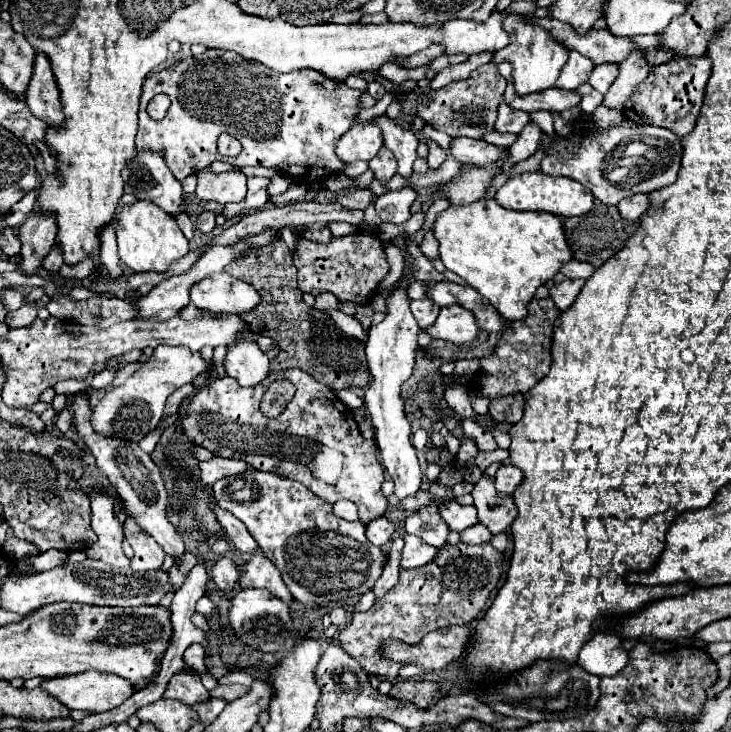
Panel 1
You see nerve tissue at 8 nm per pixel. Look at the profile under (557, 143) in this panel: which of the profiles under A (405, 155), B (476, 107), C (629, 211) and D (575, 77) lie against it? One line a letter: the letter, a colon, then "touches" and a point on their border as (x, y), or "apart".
A: apart
B: apart
C: touches (630, 195)
D: apart

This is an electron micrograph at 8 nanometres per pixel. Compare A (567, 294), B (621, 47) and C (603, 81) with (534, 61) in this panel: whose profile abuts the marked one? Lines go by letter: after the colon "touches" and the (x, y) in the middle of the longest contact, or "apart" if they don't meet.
A: apart
B: touches (549, 33)
C: apart

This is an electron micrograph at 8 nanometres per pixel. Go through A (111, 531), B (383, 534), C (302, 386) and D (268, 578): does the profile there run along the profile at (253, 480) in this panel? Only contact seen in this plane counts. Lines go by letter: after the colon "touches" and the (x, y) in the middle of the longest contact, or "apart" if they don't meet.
A: apart
B: touches (370, 541)
C: touches (292, 479)
D: touches (278, 571)

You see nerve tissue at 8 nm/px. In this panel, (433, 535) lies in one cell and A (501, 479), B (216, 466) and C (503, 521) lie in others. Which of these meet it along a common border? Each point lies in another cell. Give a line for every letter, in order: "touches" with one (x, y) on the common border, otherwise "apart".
A: apart
B: apart
C: apart

